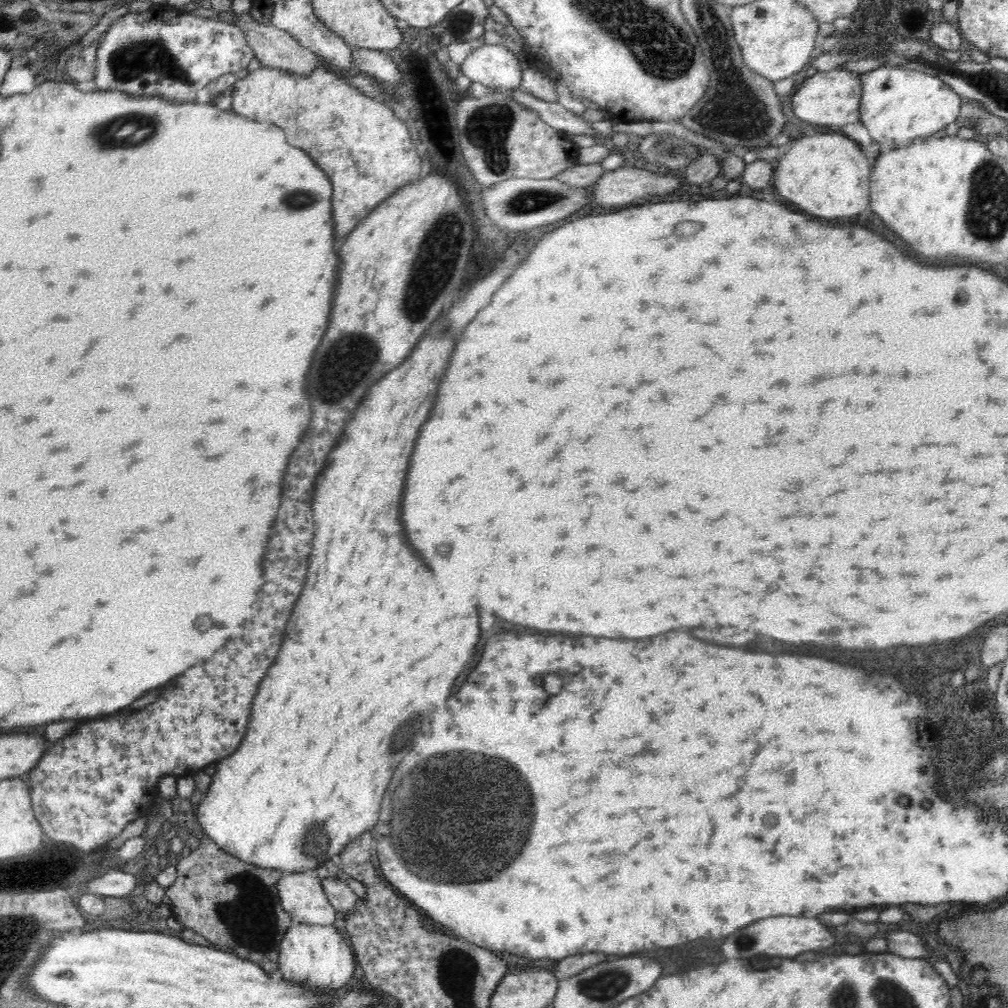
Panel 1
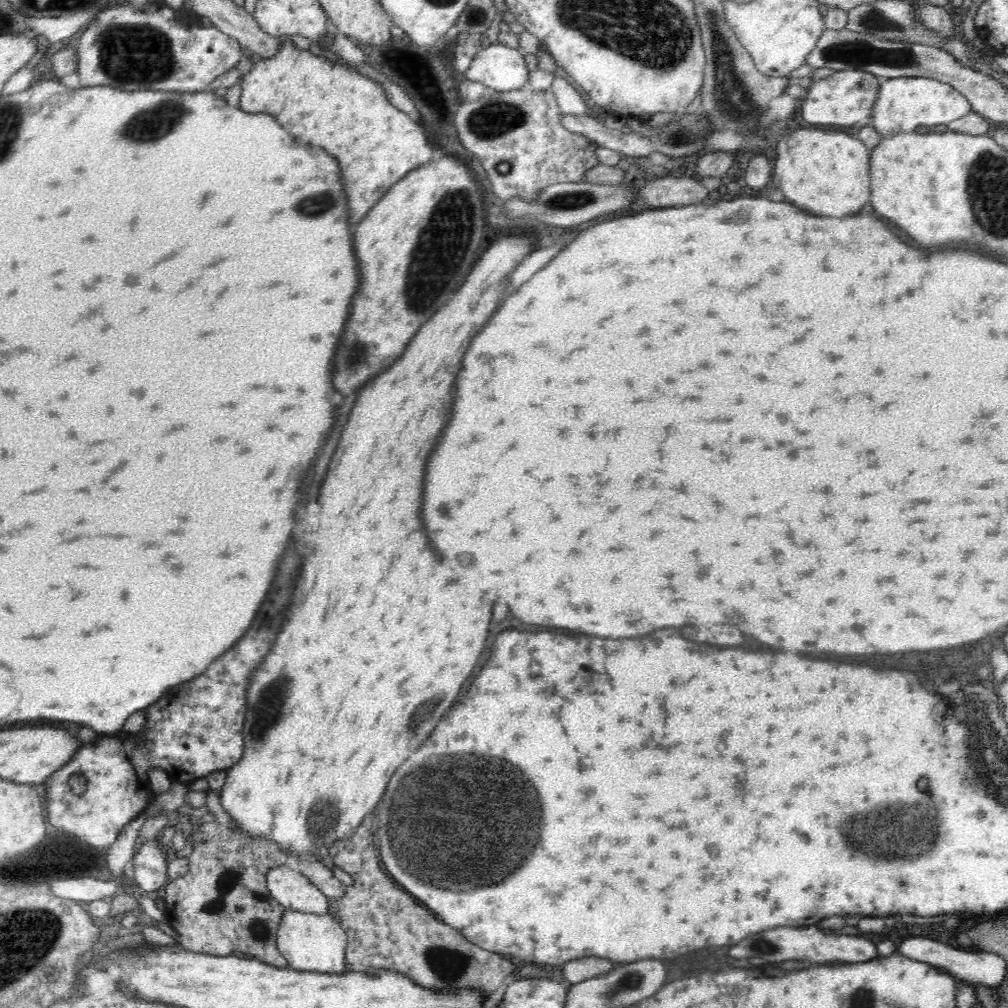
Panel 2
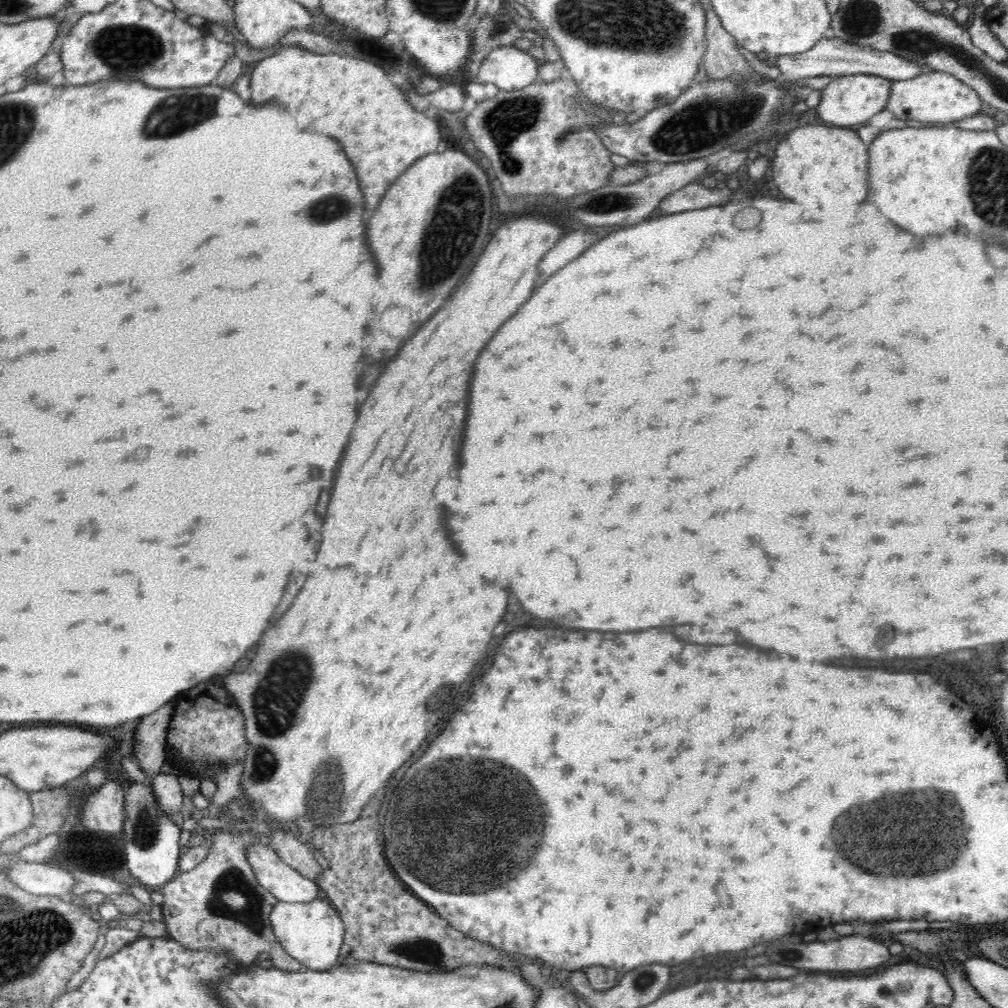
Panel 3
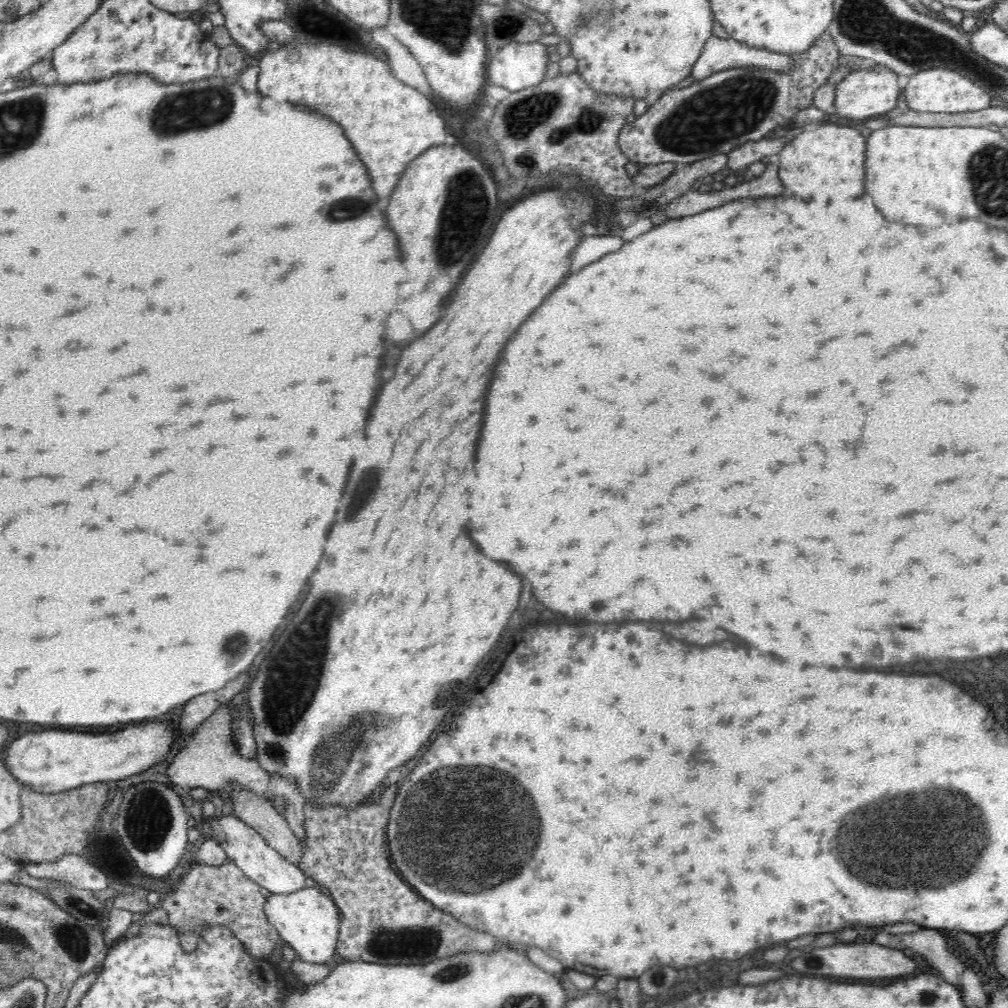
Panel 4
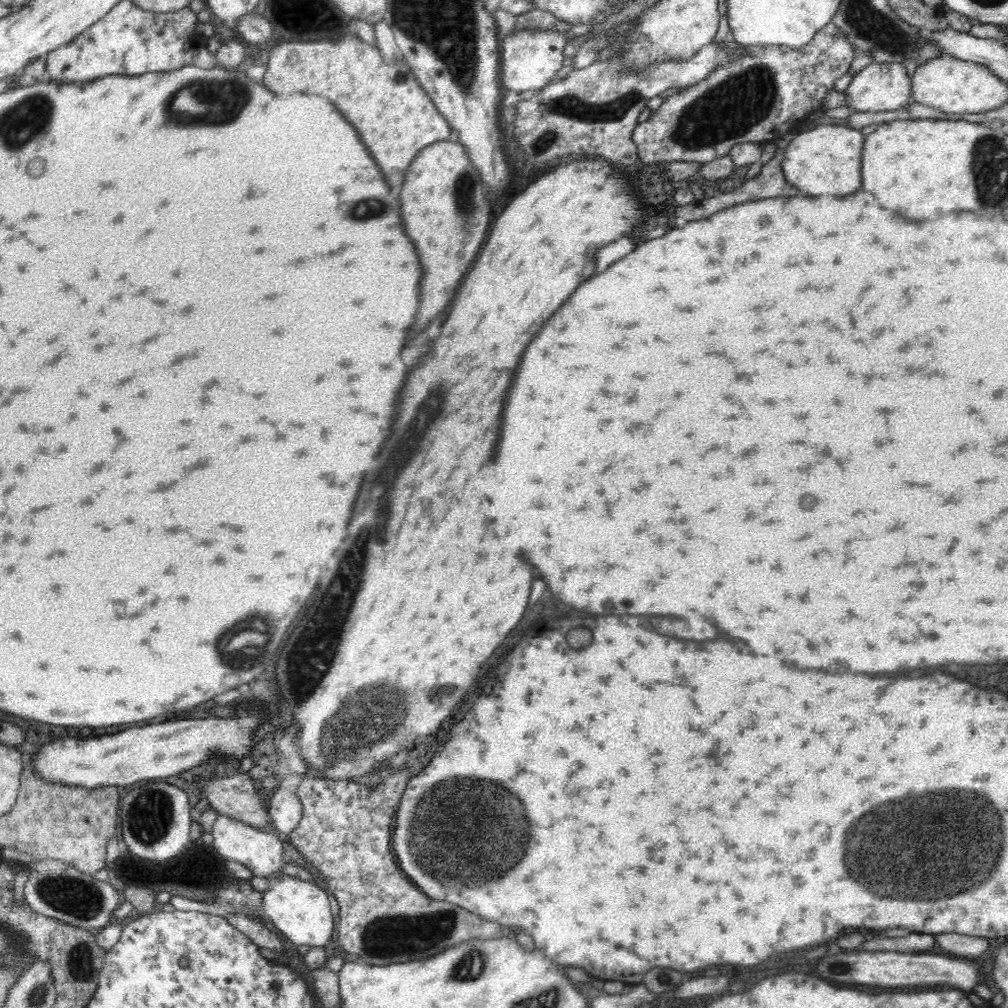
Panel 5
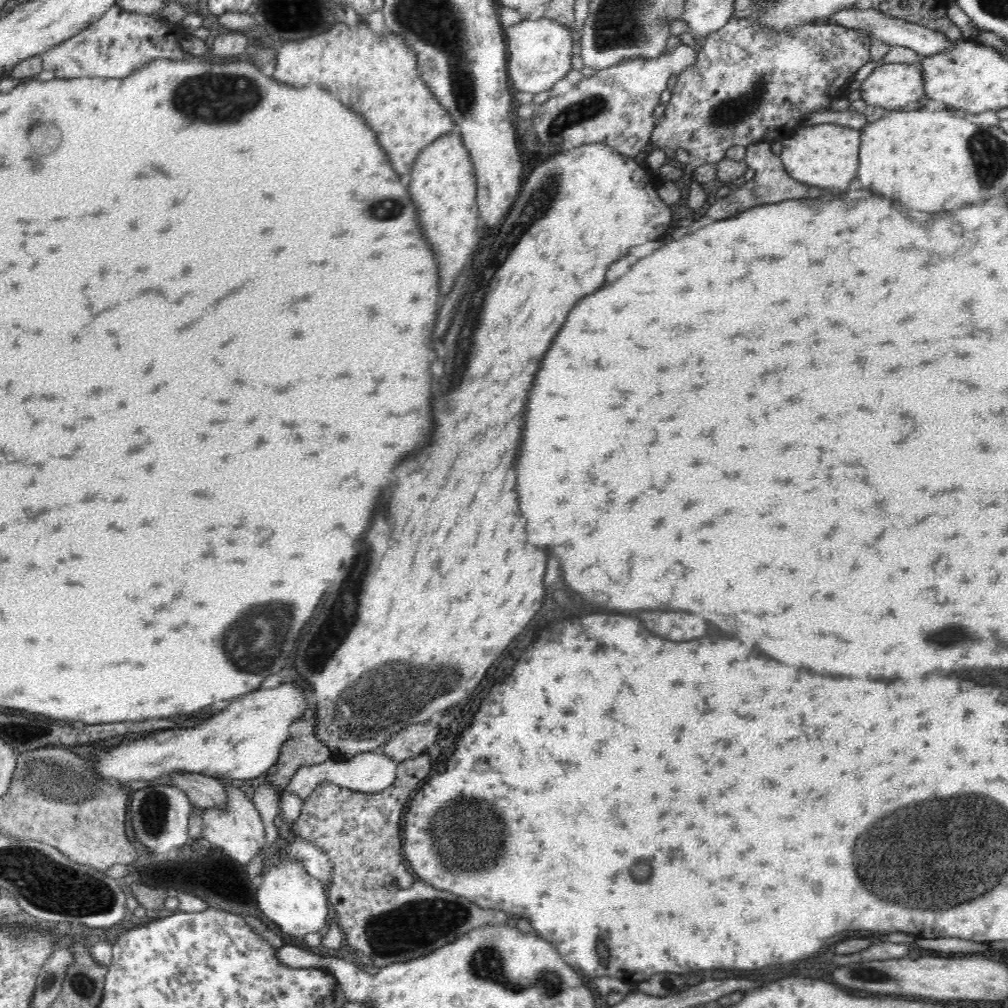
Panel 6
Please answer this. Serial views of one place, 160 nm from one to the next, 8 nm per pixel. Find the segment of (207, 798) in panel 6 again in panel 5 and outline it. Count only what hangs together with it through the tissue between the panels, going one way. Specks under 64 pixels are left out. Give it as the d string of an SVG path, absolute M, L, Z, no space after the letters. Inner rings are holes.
M247 772L215 779L198 778L195 787L205 793L211 808L220 815L226 815L254 828L270 830L272 817L262 806L255 785Z

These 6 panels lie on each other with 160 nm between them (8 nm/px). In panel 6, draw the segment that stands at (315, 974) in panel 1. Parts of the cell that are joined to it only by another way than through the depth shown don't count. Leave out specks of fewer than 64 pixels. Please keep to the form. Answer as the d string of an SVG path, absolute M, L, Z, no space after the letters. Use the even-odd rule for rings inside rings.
M288 859L274 862L270 870L262 874L262 884L258 887L256 898L258 908L290 936L306 936L326 928L329 904L327 890L320 880L306 872L301 862Z

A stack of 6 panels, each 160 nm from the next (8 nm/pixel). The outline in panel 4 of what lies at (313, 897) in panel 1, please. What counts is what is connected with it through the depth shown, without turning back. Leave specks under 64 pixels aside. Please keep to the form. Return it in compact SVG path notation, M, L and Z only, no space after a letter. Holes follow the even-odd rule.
M228 814L219 819L206 819L203 825L211 830L211 838L220 843L225 854L236 863L236 866L250 880L268 889L271 894L292 894L307 886L305 872L299 866L286 861L258 831L242 822L236 815Z

